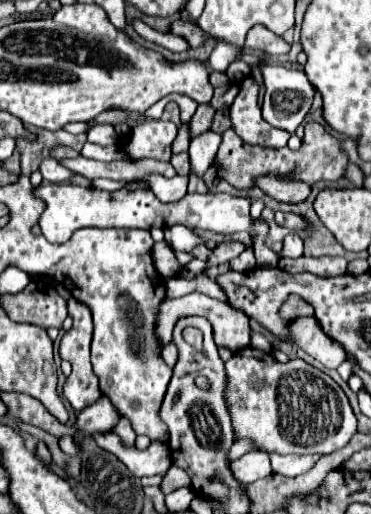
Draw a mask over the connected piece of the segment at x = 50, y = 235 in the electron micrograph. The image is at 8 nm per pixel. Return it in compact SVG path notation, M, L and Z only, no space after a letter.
M54 183L40 185L36 195L46 201L46 211L40 217L42 235L50 243L64 243L72 237L76 229L82 227L126 227L126 229L168 229L174 225L184 225L190 229L208 229L220 235L234 235L246 231L254 245L254 255L257 268L275 268L282 257L300 257L302 255L302 239L292 231L284 237L282 251L276 253L265 245L268 235L268 223L250 215L250 197L238 197L230 193L186 193L180 201L162 203L152 191L96 191L88 187L78 187L72 183Z

